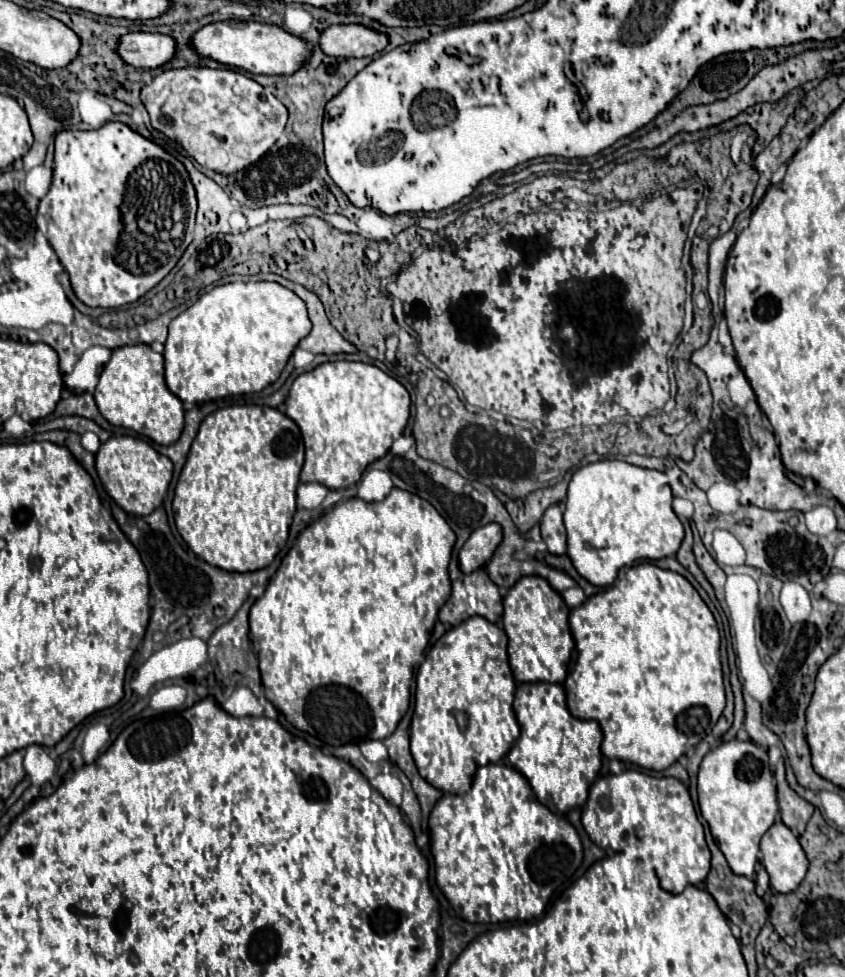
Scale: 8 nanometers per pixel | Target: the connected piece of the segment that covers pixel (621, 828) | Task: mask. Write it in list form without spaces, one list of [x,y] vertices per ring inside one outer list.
[[[638,770],[598,778],[588,792],[588,802],[581,811],[580,824],[588,832],[590,840],[598,844],[598,848],[610,848],[614,854],[624,854],[628,860],[640,860],[648,868],[656,870],[660,886],[668,892],[678,894],[688,886],[698,888],[698,882],[702,882],[710,870],[710,850],[704,840],[704,828],[698,822],[688,788],[678,778],[654,778]]]

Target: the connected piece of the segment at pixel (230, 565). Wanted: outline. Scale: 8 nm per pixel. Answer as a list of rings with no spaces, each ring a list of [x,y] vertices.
[[[246,404],[226,406],[202,420],[190,456],[174,492],[174,520],[184,542],[208,564],[230,572],[250,572],[274,560],[288,538],[288,528],[296,512],[296,486],[304,464],[304,442],[300,428],[286,414],[270,406]]]

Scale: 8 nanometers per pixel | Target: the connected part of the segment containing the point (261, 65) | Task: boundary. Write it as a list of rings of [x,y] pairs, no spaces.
[[[226,20],[200,28],[192,38],[194,48],[200,56],[210,56],[212,60],[228,66],[242,68],[252,74],[274,74],[274,76],[290,76],[298,72],[308,60],[308,44],[306,40],[282,30],[274,24],[262,22],[240,22]]]

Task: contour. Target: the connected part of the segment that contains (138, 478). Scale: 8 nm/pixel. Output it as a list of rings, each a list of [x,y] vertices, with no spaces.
[[[126,434],[110,438],[100,446],[96,452],[96,470],[106,492],[116,500],[116,504],[136,516],[148,516],[154,512],[162,504],[172,480],[170,458],[156,452],[146,440]]]

